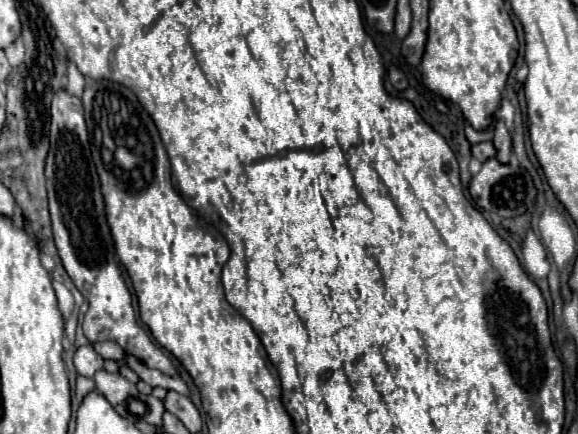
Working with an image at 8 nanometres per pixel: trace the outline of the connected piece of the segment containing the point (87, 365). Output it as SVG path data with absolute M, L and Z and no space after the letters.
M91 344L77 348L77 352L73 356L73 362L75 362L77 374L87 376L87 378L93 378L93 374L103 368L103 358L93 350Z

